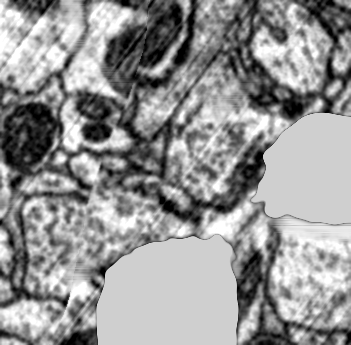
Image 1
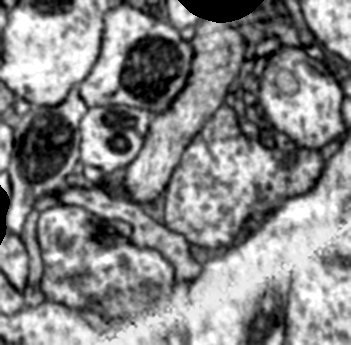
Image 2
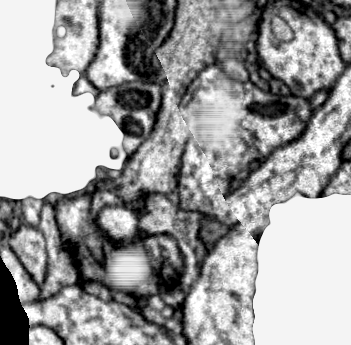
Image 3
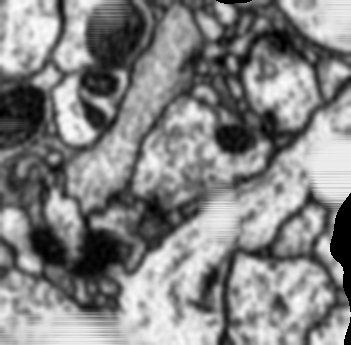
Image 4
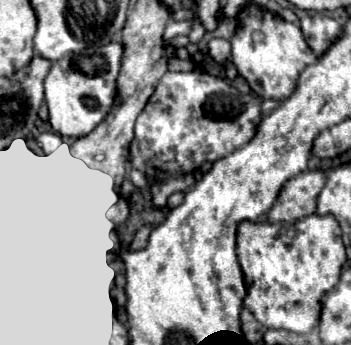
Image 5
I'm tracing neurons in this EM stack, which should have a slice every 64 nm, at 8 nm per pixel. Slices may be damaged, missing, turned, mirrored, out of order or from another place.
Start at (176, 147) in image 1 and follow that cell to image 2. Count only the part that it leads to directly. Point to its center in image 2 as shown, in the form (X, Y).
(223, 177)

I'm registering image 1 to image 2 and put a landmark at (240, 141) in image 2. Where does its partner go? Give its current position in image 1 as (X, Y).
(234, 93)

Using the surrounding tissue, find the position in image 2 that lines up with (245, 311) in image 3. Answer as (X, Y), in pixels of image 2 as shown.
(243, 328)

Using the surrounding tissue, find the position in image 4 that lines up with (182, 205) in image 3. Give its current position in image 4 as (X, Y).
(132, 197)

